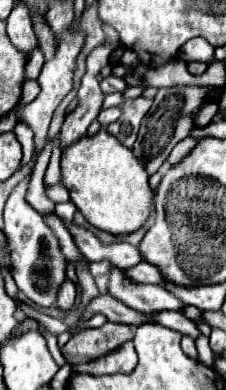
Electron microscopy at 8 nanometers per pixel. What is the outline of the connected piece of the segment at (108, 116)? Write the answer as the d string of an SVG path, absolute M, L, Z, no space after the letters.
M115 106L115 108L103 110L103 112L97 116L97 120L99 120L99 124L101 124L103 128L107 128L107 126L109 126L111 122L115 122L119 116L121 116L121 106Z

